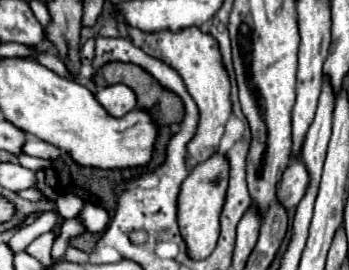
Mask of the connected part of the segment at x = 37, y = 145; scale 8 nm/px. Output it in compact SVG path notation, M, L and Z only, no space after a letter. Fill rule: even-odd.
M28 135L26 139L26 145L22 149L26 155L32 155L32 157L42 157L42 159L56 159L58 157L58 149L54 145L48 145L46 141L34 137L34 135Z

